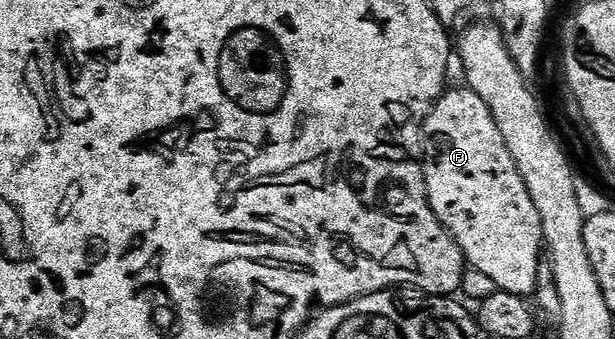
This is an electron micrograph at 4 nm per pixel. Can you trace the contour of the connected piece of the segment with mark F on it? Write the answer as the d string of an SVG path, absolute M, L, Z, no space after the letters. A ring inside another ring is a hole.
M469 88L461 89L447 89L442 97L431 106L430 113L425 115L422 124L422 161L426 172L426 195L430 201L430 207L434 215L440 220L440 224L456 240L456 244L462 250L467 263L473 269L484 272L497 289L523 296L533 295L537 288L537 264L544 254L540 212L536 212L536 204L532 204L532 196L528 196L528 188L524 188L524 180L516 168L516 160L512 160L512 152L508 152L508 144L504 144L504 136L500 136L500 128L496 128L496 120L492 120L492 112L488 112L488 104L484 104L484 100L480 100L480 96L476 96L476 92L472 92Z

